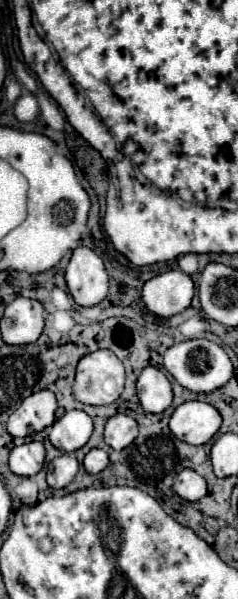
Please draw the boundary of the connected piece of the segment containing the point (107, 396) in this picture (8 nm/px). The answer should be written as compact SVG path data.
M108 349L88 353L76 367L74 397L84 405L110 405L124 391L124 365Z

